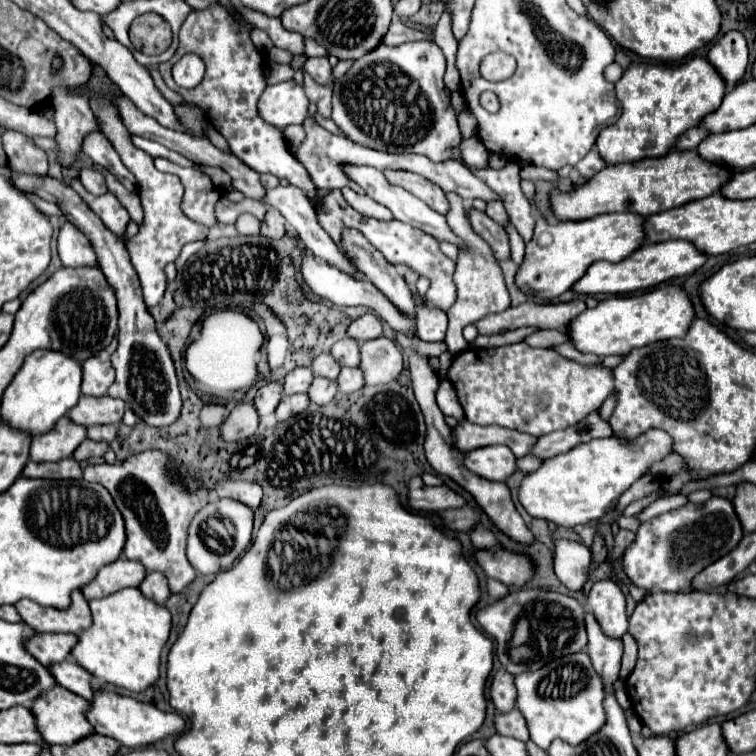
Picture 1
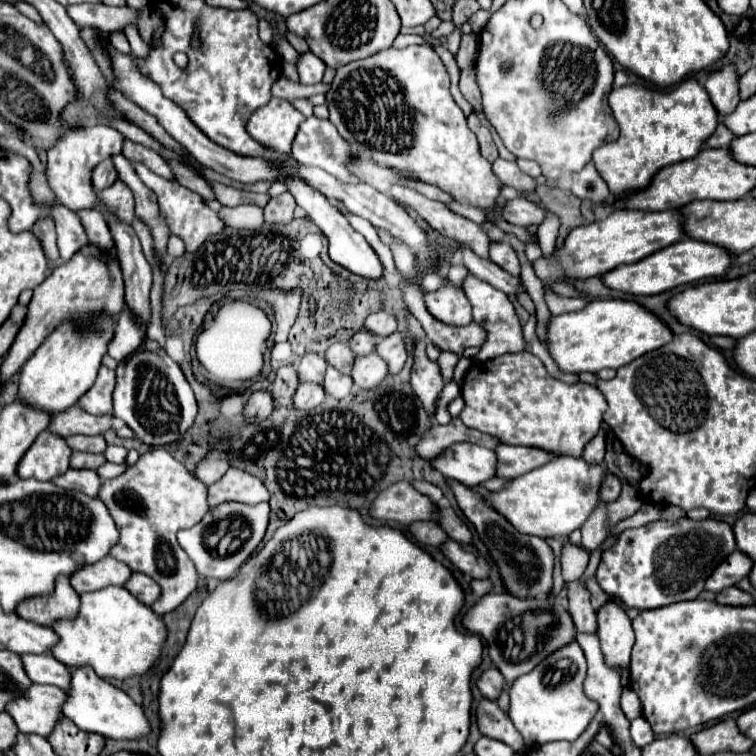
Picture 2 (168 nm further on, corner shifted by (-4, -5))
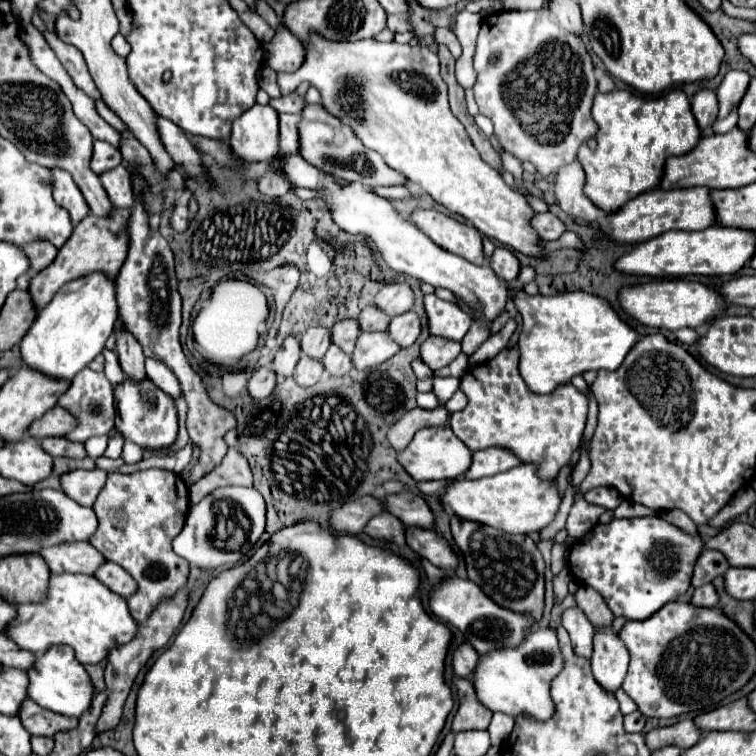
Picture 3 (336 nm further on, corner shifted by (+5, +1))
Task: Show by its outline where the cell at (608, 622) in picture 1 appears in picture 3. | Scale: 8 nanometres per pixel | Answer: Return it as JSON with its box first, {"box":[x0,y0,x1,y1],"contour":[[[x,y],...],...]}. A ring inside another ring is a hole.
{"box":[591,629,629,693],"contour":[[[613,629],[597,631],[593,643],[595,643],[591,657],[593,677],[605,691],[615,693],[627,675],[629,653],[621,639],[613,633]]]}

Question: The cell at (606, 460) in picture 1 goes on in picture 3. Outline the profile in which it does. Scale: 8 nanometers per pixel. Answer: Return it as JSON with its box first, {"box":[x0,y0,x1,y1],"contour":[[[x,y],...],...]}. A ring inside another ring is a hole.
{"box":[441,463,561,535],"contour":[[[521,463],[505,473],[481,477],[475,481],[465,477],[453,479],[441,493],[441,505],[445,511],[451,511],[459,519],[491,525],[511,535],[541,531],[555,519],[559,503],[561,499],[557,495],[557,485],[553,481],[539,479],[535,475],[535,467],[527,463]]]}

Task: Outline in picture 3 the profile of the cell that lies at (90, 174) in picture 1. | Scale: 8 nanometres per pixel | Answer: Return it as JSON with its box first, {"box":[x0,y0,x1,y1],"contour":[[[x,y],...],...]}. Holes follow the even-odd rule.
{"box":[91,141,123,175],"contour":[[[95,141],[95,147],[93,147],[93,159],[91,159],[91,169],[101,175],[103,171],[107,169],[113,169],[117,167],[119,163],[123,161],[121,153],[117,147],[113,147],[111,143],[105,143],[105,141]]]}

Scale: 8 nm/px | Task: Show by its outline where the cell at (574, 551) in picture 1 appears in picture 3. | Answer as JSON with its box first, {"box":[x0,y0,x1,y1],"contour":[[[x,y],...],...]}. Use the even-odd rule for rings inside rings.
{"box":[563,607,595,659],"contour":[[[571,607],[567,611],[563,611],[563,627],[567,629],[571,643],[573,643],[573,651],[579,657],[591,659],[593,653],[593,635],[595,629],[589,623],[589,619],[585,617],[585,613],[579,607]]]}

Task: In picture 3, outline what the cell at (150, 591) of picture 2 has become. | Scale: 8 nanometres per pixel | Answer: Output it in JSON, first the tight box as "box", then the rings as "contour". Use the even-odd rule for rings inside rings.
{"box":[95,561,137,597],"contour":[[[105,561],[101,563],[101,567],[95,571],[95,577],[105,583],[105,587],[109,587],[111,591],[115,591],[121,597],[129,597],[137,591],[137,583],[133,577],[127,575],[127,571],[123,567],[119,567],[117,563]]]}

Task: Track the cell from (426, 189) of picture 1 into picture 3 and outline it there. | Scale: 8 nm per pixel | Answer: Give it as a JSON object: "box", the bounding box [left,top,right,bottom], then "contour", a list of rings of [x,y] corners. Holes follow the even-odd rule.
{"box":[413,211,483,265],"contour":[[[415,211],[413,223],[433,239],[441,249],[455,253],[463,257],[465,261],[473,265],[483,263],[483,245],[481,245],[481,233],[467,223],[459,223],[449,215],[443,215],[439,211]]]}

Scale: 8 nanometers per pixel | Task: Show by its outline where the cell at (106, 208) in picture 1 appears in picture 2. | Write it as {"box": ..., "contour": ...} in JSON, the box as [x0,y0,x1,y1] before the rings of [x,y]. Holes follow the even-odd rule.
{"box":[98,181,134,223],"contour":[[[116,181],[112,187],[102,189],[98,193],[98,203],[100,203],[100,207],[104,207],[104,211],[114,213],[120,221],[132,223],[134,197],[132,197],[132,191],[122,181]]]}

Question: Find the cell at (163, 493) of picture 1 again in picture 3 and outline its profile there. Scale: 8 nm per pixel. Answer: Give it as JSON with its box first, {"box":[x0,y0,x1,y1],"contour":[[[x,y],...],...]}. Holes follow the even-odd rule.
{"box":[89,469,189,623],"contour":[[[163,469],[137,471],[133,475],[109,473],[93,511],[99,519],[99,527],[89,543],[107,561],[121,565],[137,581],[137,591],[127,597],[127,605],[133,619],[143,623],[161,599],[171,597],[187,583],[189,563],[177,557],[171,543],[181,533],[189,511],[189,491],[179,475]]]}

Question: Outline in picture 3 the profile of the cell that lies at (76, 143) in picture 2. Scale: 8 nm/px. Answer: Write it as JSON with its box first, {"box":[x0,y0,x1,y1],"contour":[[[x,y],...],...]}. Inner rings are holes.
{"box":[53,169,89,225],"contour":[[[53,169],[55,185],[53,185],[53,199],[65,207],[71,215],[71,223],[77,225],[83,217],[89,215],[89,205],[85,203],[79,187],[71,179],[71,175],[63,169]]]}

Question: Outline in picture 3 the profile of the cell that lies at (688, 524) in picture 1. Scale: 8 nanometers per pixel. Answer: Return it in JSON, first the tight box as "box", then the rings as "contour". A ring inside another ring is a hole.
{"box":[567,517,703,621],"contour":[[[633,517],[633,519],[611,519],[609,523],[597,523],[593,537],[589,541],[577,541],[569,549],[567,565],[575,581],[599,591],[615,617],[625,617],[633,621],[649,619],[665,603],[675,601],[691,585],[693,565],[703,549],[699,535],[691,537],[661,517]]]}

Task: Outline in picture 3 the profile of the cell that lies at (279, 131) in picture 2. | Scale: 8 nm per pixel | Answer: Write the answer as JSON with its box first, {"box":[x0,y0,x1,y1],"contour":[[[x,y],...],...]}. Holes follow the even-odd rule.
{"box":[229,105,279,163],"contour":[[[253,105],[233,123],[229,145],[243,163],[271,159],[279,149],[279,113],[269,105]]]}

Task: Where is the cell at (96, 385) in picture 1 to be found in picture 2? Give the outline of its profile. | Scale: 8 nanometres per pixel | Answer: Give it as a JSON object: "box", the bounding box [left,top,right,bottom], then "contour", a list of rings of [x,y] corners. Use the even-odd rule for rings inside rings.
{"box":[78,367,116,415],"contour":[[[100,367],[98,377],[92,385],[92,389],[88,389],[88,393],[84,397],[80,397],[78,405],[92,413],[92,415],[106,415],[112,413],[112,391],[114,391],[114,383],[116,383],[116,373],[108,367]]]}

